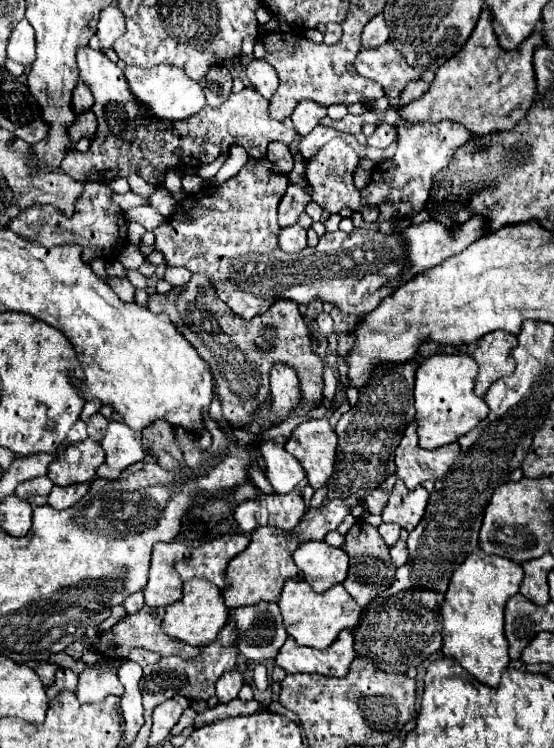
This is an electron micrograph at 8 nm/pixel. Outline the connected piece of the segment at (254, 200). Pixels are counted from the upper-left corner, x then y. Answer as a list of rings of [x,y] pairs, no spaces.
[[[248,160],[248,164],[236,176],[224,182],[224,186],[204,186],[204,190],[196,194],[186,194],[176,204],[170,220],[154,230],[156,236],[154,248],[164,254],[166,266],[184,266],[190,272],[208,276],[212,280],[212,286],[216,288],[218,298],[244,320],[250,320],[256,314],[264,314],[276,300],[292,300],[296,304],[310,304],[312,300],[322,300],[336,306],[342,314],[358,316],[364,312],[372,312],[392,292],[384,284],[400,274],[406,256],[412,262],[412,268],[410,272],[404,274],[402,282],[462,252],[474,240],[486,234],[484,222],[480,222],[480,218],[468,220],[456,232],[448,232],[440,222],[432,220],[406,228],[408,250],[404,250],[402,242],[396,236],[356,228],[350,234],[344,234],[340,230],[326,232],[316,248],[306,248],[300,254],[286,254],[278,246],[278,220],[276,220],[276,210],[280,204],[280,196],[284,196],[284,188],[288,188],[286,174],[276,172],[272,164],[268,164],[268,160]]]

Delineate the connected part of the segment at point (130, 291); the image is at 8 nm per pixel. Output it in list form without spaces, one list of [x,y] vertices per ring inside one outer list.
[[[108,278],[108,286],[116,292],[116,296],[120,296],[120,300],[128,300],[132,302],[134,300],[134,294],[136,294],[136,288],[128,282],[128,280],[118,280],[118,278]]]

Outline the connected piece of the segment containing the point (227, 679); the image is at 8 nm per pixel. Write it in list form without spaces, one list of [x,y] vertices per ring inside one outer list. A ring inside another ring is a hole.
[[[236,670],[224,672],[220,676],[220,680],[216,682],[216,698],[218,698],[218,702],[228,704],[230,700],[234,700],[238,696],[242,684],[244,684],[244,678]]]

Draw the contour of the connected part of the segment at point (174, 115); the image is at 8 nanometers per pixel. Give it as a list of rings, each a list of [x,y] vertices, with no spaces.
[[[128,66],[124,70],[124,76],[126,76],[126,82],[128,82],[134,98],[140,104],[144,104],[154,118],[160,118],[160,120],[184,120],[184,118],[200,112],[202,106],[206,104],[204,90],[200,88],[200,84],[190,80],[178,68],[156,66],[152,70],[144,70],[144,68],[136,68],[136,66]]]

